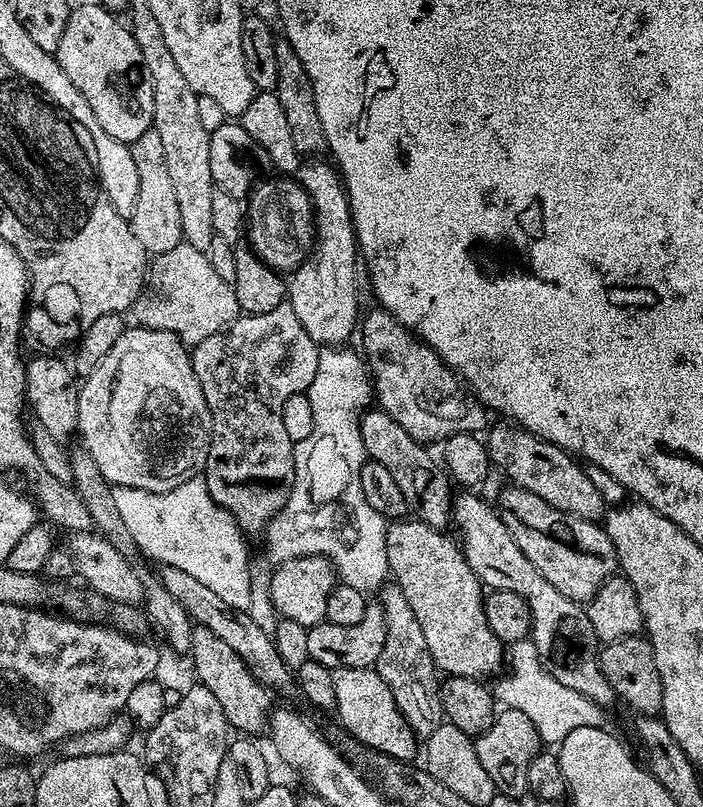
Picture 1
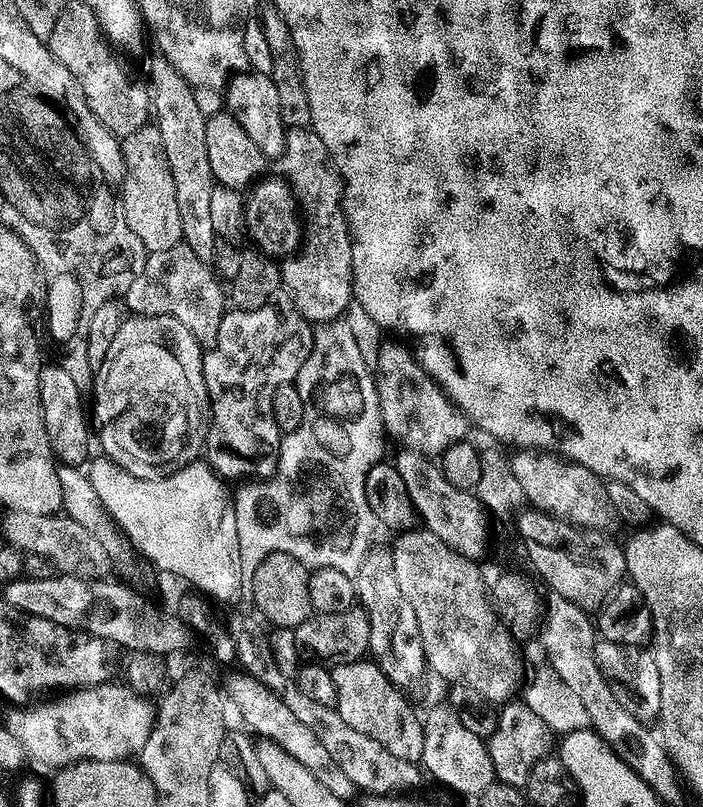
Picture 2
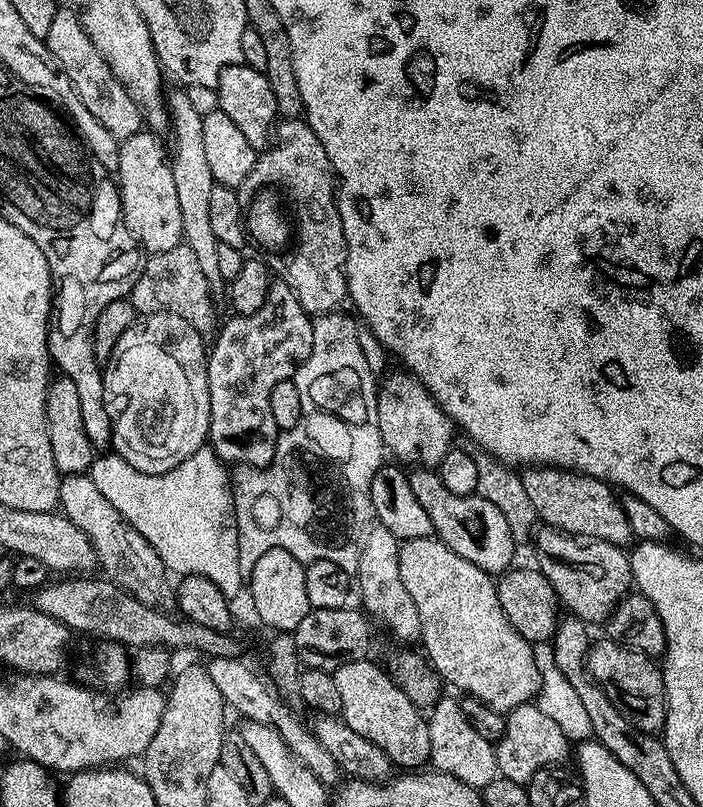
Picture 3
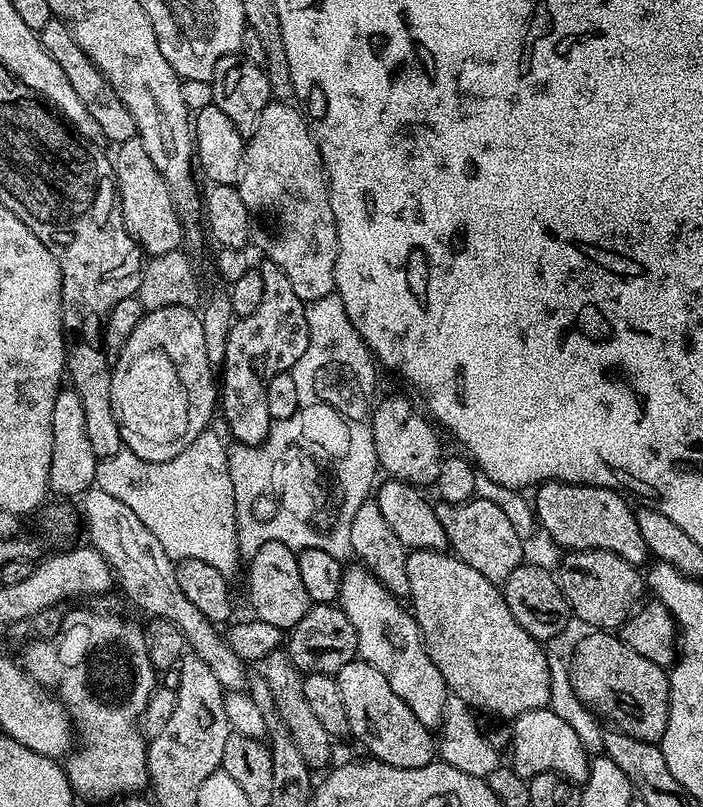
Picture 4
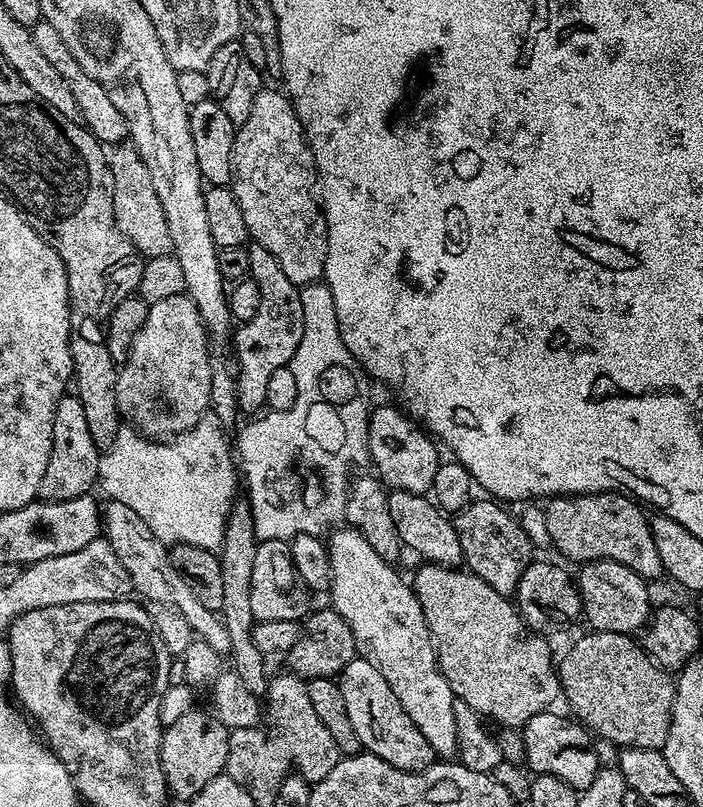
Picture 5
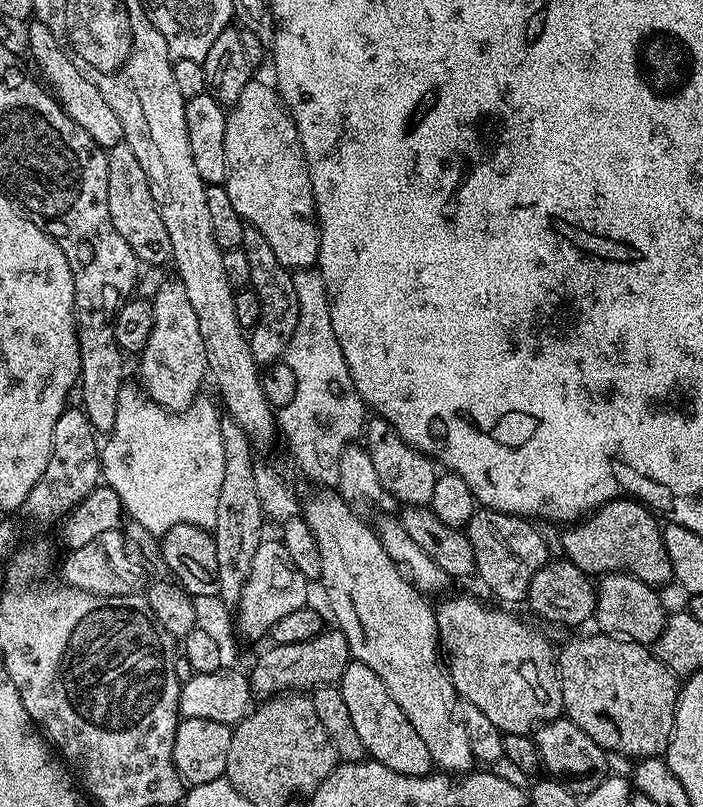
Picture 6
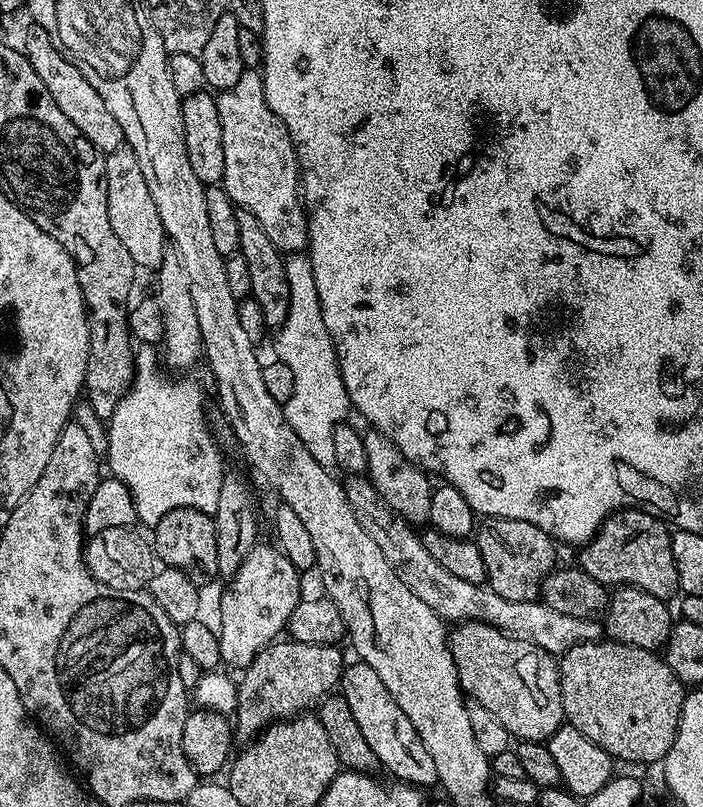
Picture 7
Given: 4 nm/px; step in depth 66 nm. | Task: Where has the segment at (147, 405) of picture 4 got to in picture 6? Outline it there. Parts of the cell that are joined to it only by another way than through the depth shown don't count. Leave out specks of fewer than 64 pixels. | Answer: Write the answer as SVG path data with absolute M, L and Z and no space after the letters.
M165 278L158 286L158 294L151 297L154 310L154 326L146 346L138 354L140 380L147 399L169 410L183 410L192 405L201 391L200 383L208 372L206 346L202 346L202 330L198 330L198 318L190 307L186 286L178 278Z

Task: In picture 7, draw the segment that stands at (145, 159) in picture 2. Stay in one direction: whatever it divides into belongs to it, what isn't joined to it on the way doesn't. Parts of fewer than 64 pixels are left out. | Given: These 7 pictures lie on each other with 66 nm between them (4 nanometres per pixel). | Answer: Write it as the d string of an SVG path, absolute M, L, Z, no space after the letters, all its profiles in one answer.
M125 146L109 152L104 156L104 165L106 166L106 210L110 214L110 226L114 234L118 234L130 258L134 258L137 269L155 270L159 268L162 254L165 248L169 247L170 241L164 233L162 218L158 218L158 206L154 206L154 198L150 198L150 186L146 186L146 174L142 174L142 166L138 166L138 158L134 150Z

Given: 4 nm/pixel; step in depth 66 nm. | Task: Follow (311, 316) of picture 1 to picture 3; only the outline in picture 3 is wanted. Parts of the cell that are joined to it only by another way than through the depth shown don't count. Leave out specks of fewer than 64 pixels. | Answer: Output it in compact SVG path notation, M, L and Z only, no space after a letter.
M281 119L274 129L274 143L257 155L256 165L246 184L252 190L271 186L288 200L292 199L290 216L294 221L294 243L290 248L292 253L284 264L282 279L290 286L304 312L337 311L348 295L348 279L344 277L348 247L336 205L338 181L326 150L322 150L322 142L318 142L318 134L314 134L312 127L303 119Z

